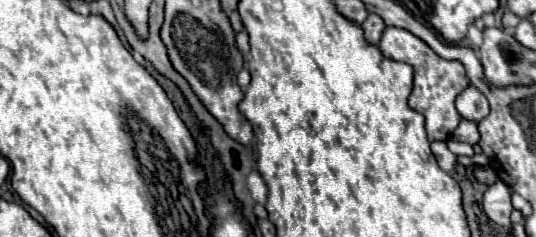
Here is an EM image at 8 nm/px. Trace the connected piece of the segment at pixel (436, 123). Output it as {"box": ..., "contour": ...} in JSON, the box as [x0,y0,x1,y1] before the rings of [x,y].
{"box":[379,27,469,141],"contour":[[[387,27],[383,31],[383,37],[379,41],[379,51],[387,59],[403,61],[413,67],[415,79],[413,79],[413,91],[409,95],[409,107],[425,117],[429,141],[447,141],[451,131],[461,121],[461,115],[457,115],[457,109],[455,109],[455,99],[469,85],[469,79],[461,63],[441,59],[427,43],[423,43],[419,37],[399,27]]]}

